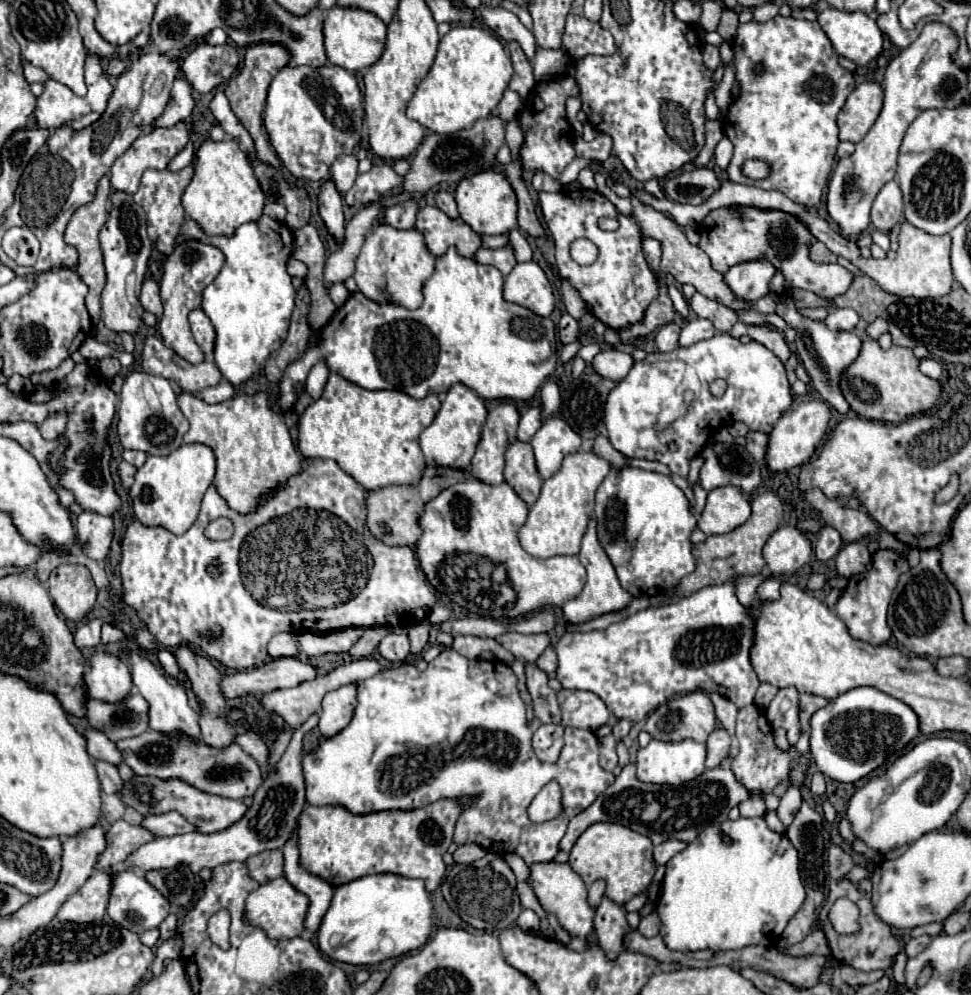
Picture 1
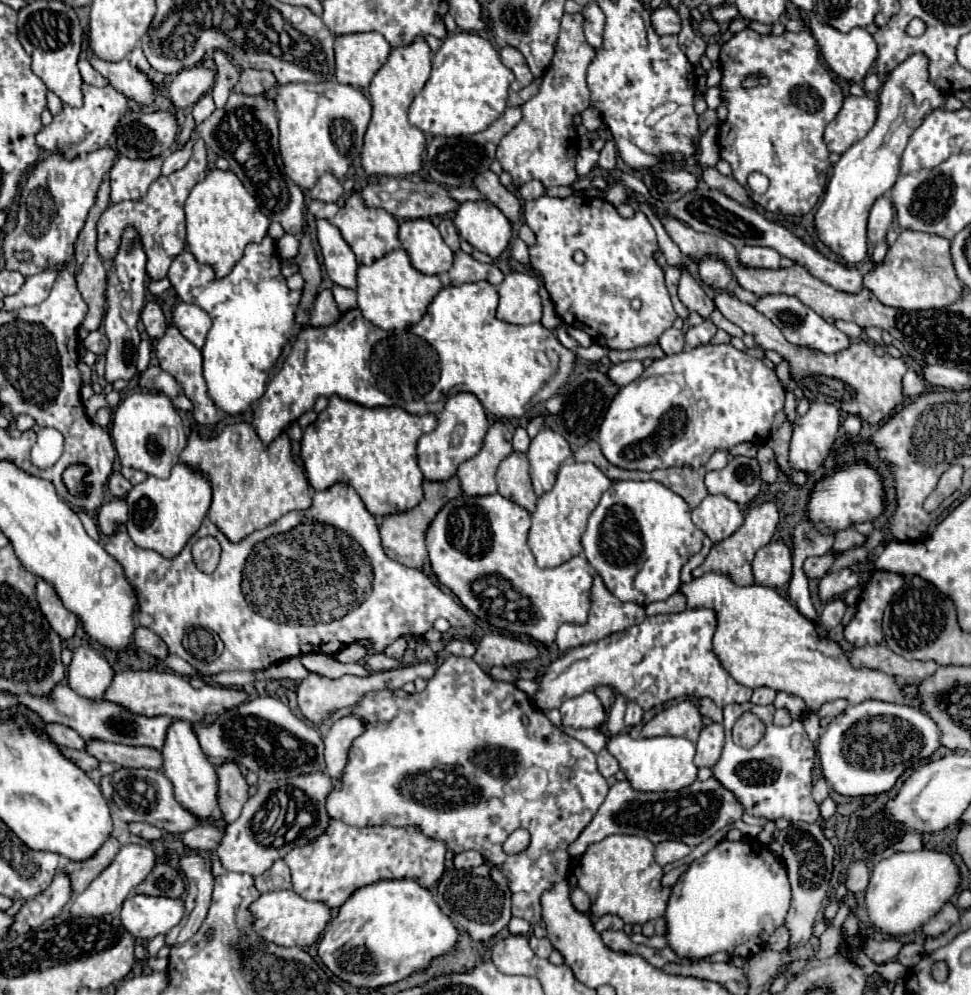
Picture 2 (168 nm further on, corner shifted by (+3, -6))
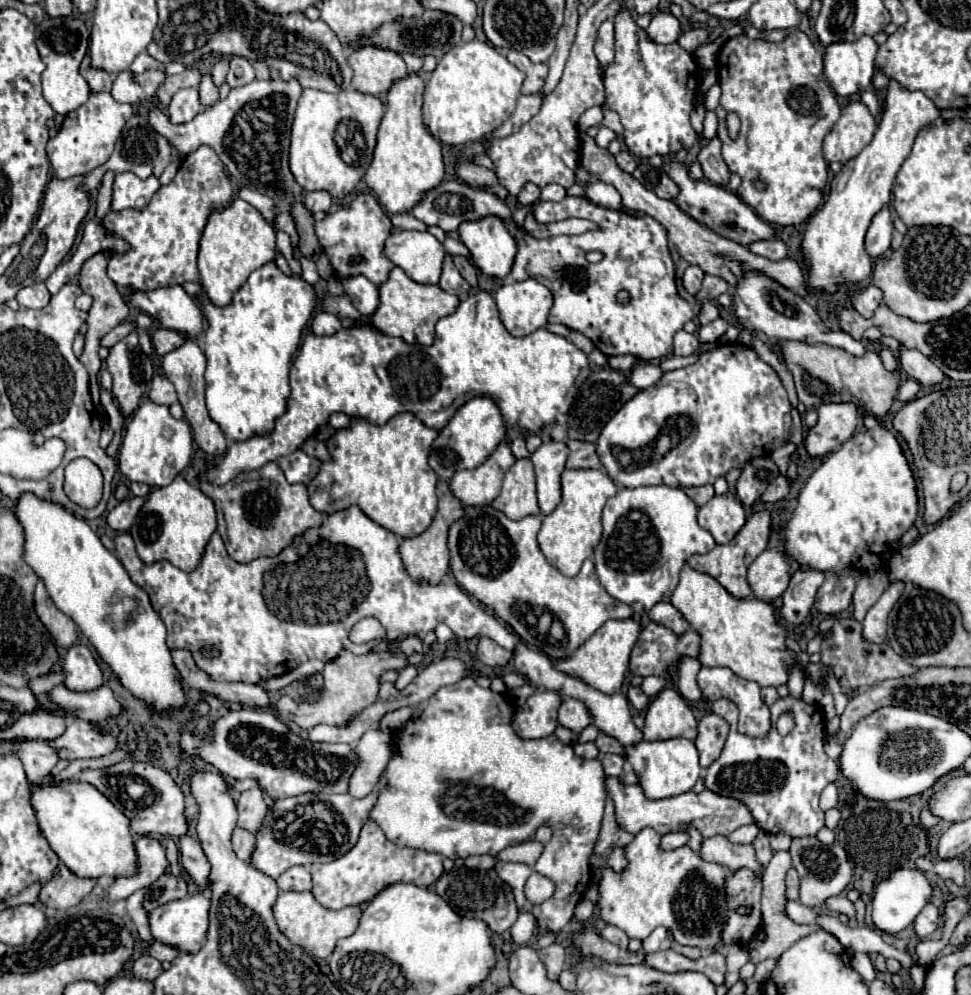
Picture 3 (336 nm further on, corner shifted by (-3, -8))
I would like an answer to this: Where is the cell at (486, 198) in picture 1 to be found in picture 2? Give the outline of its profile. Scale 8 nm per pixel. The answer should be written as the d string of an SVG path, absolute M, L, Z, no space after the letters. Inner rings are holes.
M490 201L462 203L454 215L454 227L460 239L492 259L498 259L512 239L510 221Z

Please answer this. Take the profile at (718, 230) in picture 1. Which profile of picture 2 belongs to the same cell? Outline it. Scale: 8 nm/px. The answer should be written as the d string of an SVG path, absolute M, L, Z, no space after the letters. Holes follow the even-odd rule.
M706 257L706 259L702 259L700 261L700 279L708 285L708 287L712 287L712 289L716 289L716 291L726 291L726 287L730 285L730 281L732 281L732 273L730 273L730 269L722 263L722 261L718 261L718 259L710 259L710 257Z

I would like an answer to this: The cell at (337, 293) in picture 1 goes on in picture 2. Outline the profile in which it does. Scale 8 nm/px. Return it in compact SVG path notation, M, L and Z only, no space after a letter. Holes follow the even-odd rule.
M322 291L318 297L316 297L316 303L312 307L312 313L310 313L310 325L312 327L326 327L326 325L334 325L334 321L338 321L340 313L338 313L338 307L334 303L334 297L332 297L332 291Z

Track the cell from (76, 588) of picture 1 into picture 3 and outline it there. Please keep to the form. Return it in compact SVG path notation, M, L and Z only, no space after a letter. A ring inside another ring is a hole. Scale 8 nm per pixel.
M42 579L36 583L34 605L36 605L36 613L38 613L40 621L48 627L48 631L56 639L56 645L58 647L70 647L70 645L74 645L74 641L78 639L76 623L54 605L54 601L50 599L50 595L48 595Z

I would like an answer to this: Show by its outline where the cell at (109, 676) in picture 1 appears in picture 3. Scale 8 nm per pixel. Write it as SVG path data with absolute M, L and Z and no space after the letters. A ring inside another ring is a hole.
M72 645L62 663L66 671L64 685L72 691L94 691L104 685L102 669L86 645Z

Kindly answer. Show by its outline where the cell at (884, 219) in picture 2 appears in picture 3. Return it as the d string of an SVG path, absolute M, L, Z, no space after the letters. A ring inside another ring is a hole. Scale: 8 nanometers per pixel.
M888 209L878 211L866 233L866 251L870 253L870 257L878 257L884 251L888 251L892 231L894 231L894 223L890 211Z

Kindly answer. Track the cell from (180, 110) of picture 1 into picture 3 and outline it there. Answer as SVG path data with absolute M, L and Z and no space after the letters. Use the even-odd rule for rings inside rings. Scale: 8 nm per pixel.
M134 113L134 115L126 121L126 125L124 125L124 129L122 129L122 133L120 133L120 137L118 137L118 141L116 141L116 149L114 149L112 157L110 157L102 167L94 169L94 171L88 175L88 179L86 179L86 183L84 183L84 189L96 189L96 187L100 185L102 175L104 175L106 171L110 171L110 169L112 169L114 173L132 171L132 173L136 173L140 179L146 179L148 175L160 177L160 173L168 167L170 159L172 159L172 145L168 143L168 139L162 137L162 135L146 121L146 117L142 117L142 113Z

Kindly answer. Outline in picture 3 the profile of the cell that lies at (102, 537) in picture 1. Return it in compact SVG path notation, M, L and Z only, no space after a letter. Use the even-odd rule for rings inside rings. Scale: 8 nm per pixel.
M132 497L132 499L124 499L120 501L106 517L108 525L114 529L114 531L128 531L130 525L134 523L136 519L136 513L138 509L142 507L144 499L142 497Z

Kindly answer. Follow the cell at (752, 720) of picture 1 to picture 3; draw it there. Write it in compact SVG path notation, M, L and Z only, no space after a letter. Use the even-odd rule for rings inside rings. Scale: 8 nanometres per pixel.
M786 697L778 699L772 707L772 725L776 725L778 717L784 713L792 713L794 719L794 729L788 735L780 735L776 727L772 727L770 735L764 739L752 739L748 735L740 735L736 731L738 723L738 707L728 701L728 699L718 699L712 703L712 711L720 717L724 717L730 723L730 735L726 739L726 745L722 749L722 755L706 769L704 781L710 791L716 791L720 795L728 795L734 799L740 799L752 813L756 825L766 831L766 833L788 833L790 837L808 837L816 835L824 827L824 811L818 807L818 797L822 789L832 783L838 775L838 763L832 761L824 753L824 715L820 707L816 705L806 705L802 699Z

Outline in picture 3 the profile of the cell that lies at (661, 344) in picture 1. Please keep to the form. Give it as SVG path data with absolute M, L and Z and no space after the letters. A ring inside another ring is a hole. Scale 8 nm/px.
M678 331L674 335L674 355L692 355L698 349L698 345L700 345L700 341L692 333Z

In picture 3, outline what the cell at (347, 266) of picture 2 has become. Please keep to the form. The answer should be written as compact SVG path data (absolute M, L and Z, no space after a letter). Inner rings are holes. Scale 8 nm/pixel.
M364 275L338 277L338 281L342 283L346 297L352 301L352 305L354 305L362 315L372 315L372 311L376 311L376 303L378 303L376 285L370 283Z

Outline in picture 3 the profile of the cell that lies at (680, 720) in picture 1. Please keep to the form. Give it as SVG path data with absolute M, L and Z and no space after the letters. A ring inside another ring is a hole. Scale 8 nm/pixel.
M662 689L648 705L642 733L648 741L672 737L686 737L694 741L698 735L698 721L678 691Z

